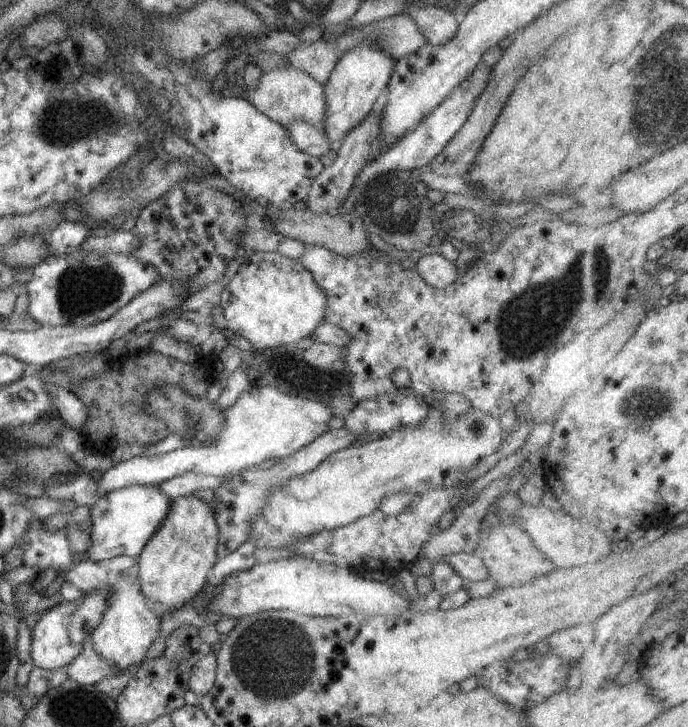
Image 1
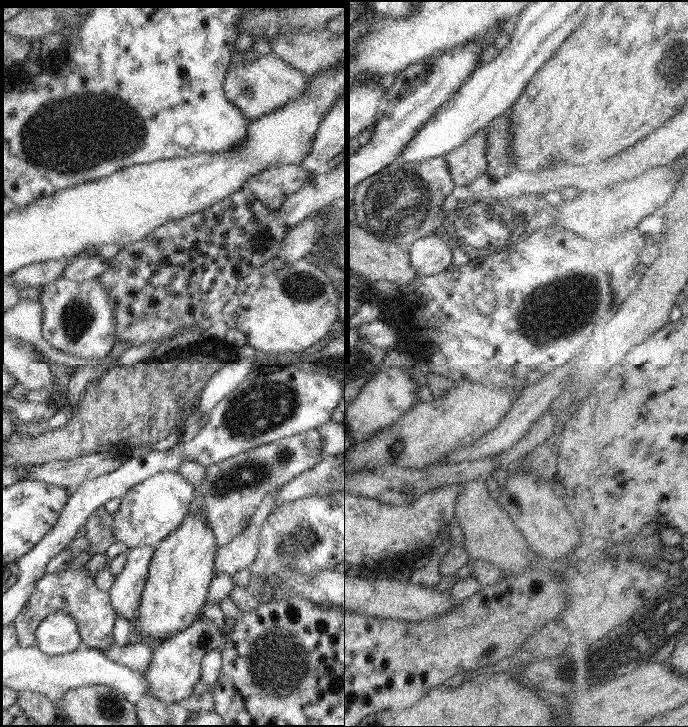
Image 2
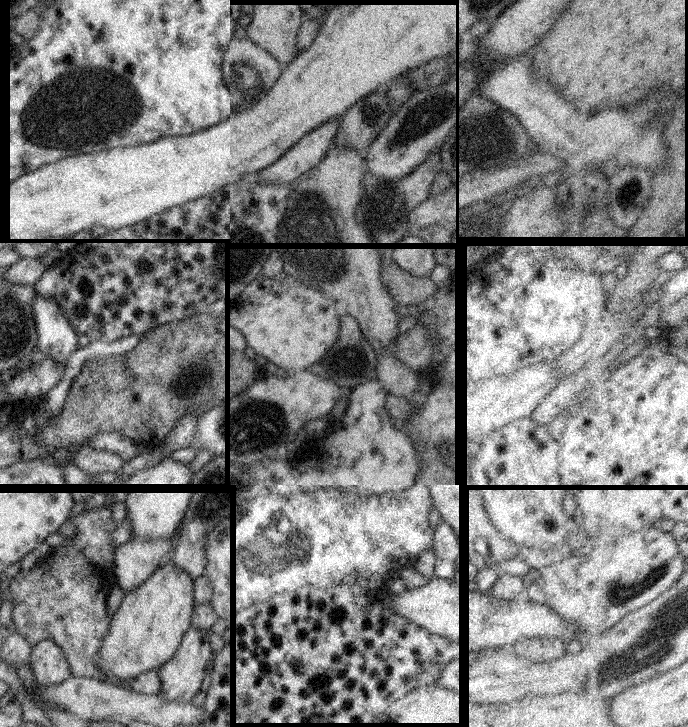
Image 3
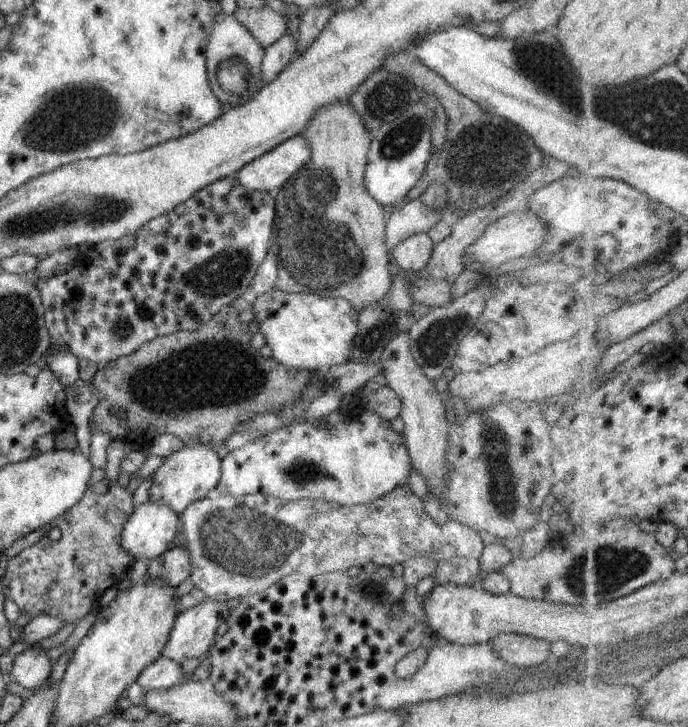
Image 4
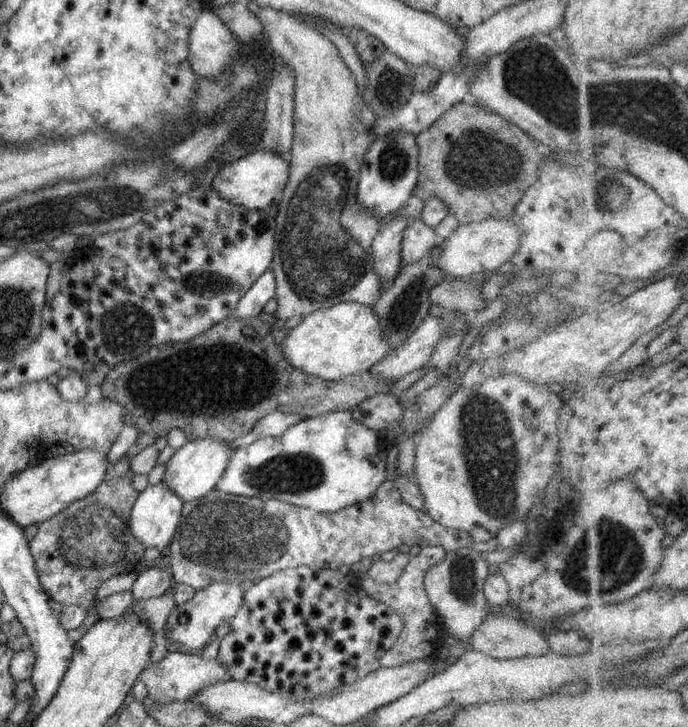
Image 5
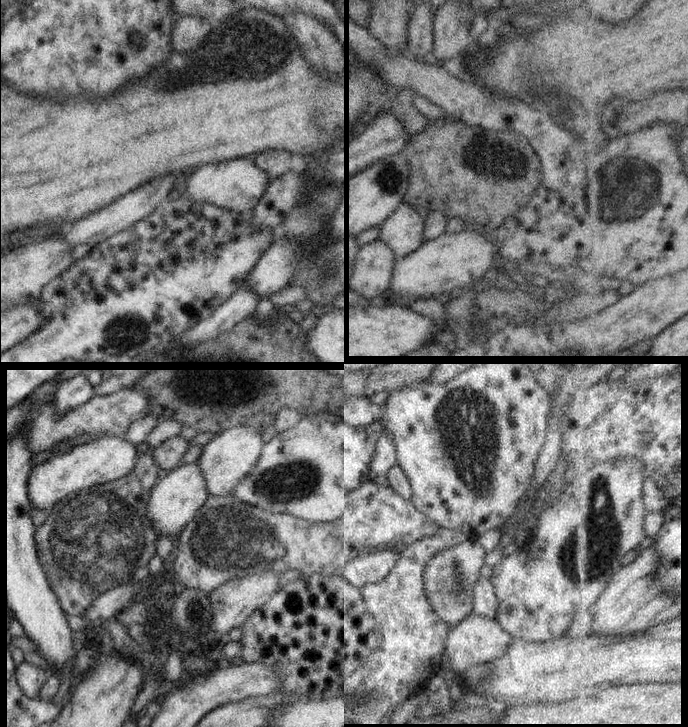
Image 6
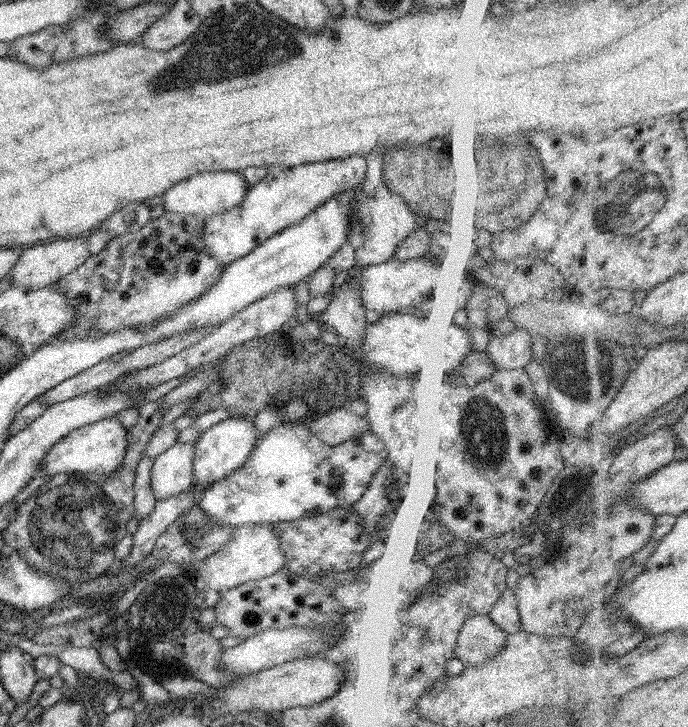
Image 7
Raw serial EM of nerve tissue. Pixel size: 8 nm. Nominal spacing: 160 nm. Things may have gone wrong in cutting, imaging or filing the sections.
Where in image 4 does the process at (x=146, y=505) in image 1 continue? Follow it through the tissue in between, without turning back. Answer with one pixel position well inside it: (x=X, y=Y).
(x=185, y=476)

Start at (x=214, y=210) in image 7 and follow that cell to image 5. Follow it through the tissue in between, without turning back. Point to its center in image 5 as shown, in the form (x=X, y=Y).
(x=257, y=180)

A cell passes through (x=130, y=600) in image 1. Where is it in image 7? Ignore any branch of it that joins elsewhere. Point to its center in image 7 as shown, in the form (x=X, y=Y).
(x=171, y=473)

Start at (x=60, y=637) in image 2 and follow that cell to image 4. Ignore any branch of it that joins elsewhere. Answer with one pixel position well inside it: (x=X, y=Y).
(x=31, y=668)

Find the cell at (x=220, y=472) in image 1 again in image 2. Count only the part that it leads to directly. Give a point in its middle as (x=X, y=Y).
(x=272, y=401)

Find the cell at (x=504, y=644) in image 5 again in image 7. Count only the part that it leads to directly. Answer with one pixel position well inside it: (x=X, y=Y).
(x=480, y=640)

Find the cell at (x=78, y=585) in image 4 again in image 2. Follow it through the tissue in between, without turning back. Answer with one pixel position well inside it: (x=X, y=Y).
(x=69, y=592)

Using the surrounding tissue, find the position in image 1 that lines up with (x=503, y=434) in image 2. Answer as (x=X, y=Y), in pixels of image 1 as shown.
(x=490, y=439)

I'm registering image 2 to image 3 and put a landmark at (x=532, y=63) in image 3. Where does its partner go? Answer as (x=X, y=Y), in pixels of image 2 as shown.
(x=546, y=75)

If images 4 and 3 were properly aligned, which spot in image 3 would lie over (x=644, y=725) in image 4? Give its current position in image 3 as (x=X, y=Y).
(x=649, y=726)

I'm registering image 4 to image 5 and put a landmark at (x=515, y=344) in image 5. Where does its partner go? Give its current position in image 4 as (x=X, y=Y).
(x=511, y=346)

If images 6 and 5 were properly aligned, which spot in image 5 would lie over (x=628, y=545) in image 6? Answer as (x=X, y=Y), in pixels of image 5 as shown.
(x=640, y=546)

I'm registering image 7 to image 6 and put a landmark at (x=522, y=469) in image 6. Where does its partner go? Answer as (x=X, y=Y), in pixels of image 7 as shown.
(x=545, y=476)

